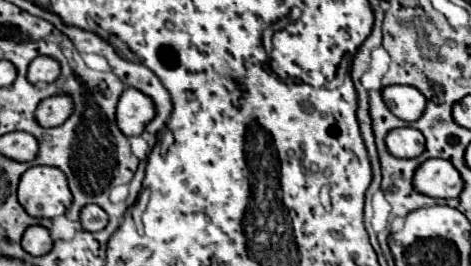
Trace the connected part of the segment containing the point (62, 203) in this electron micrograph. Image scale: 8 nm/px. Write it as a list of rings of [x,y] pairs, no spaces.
[[[31,167],[19,179],[17,191],[19,205],[31,217],[59,217],[65,215],[71,205],[71,191],[67,187],[65,175],[57,167]]]

